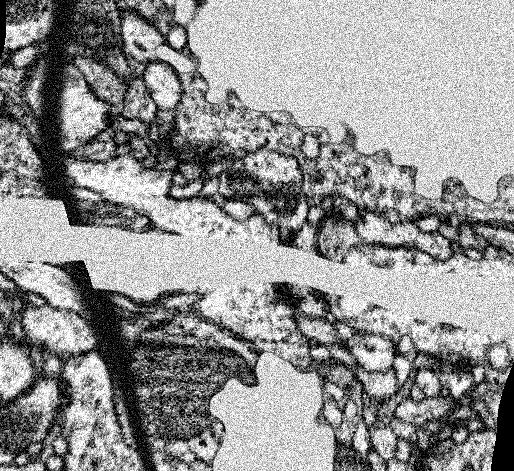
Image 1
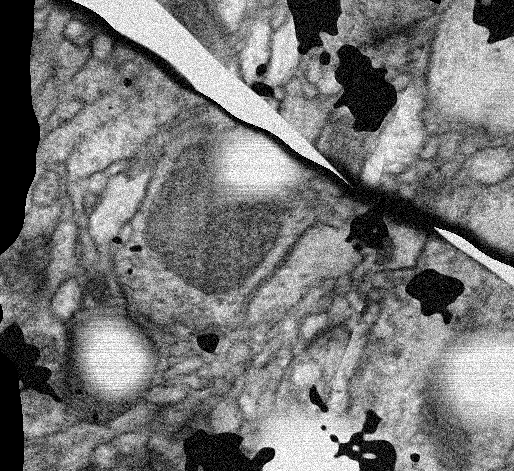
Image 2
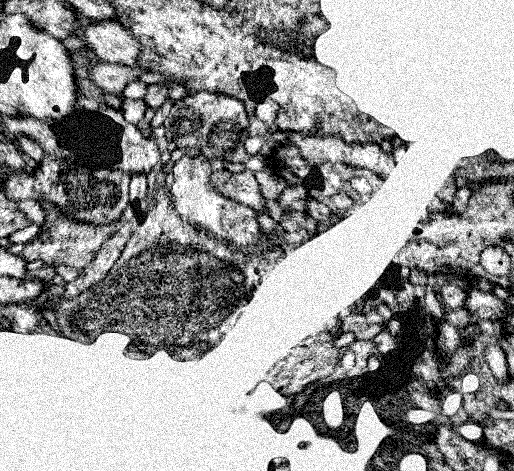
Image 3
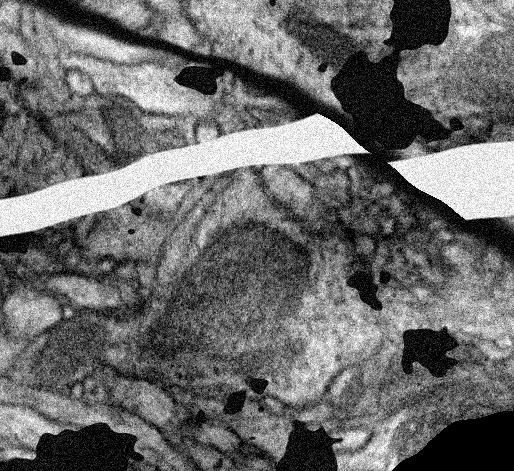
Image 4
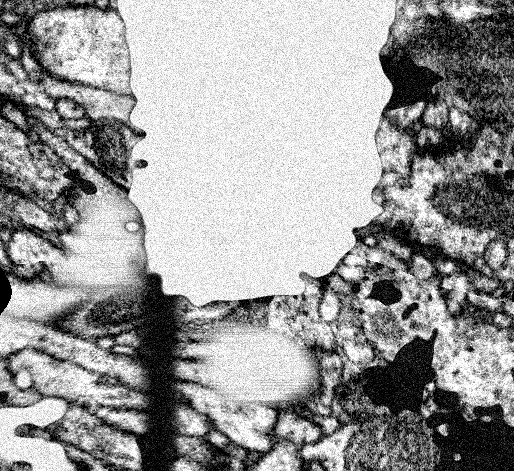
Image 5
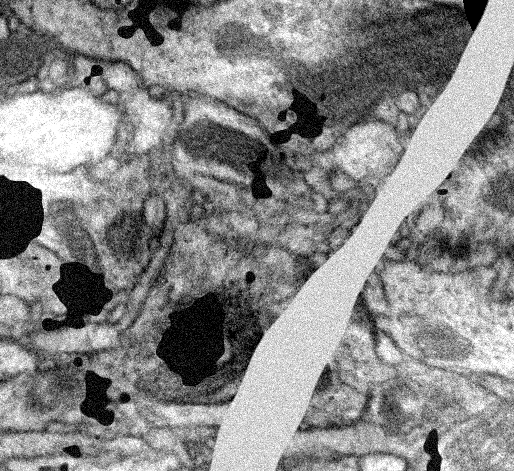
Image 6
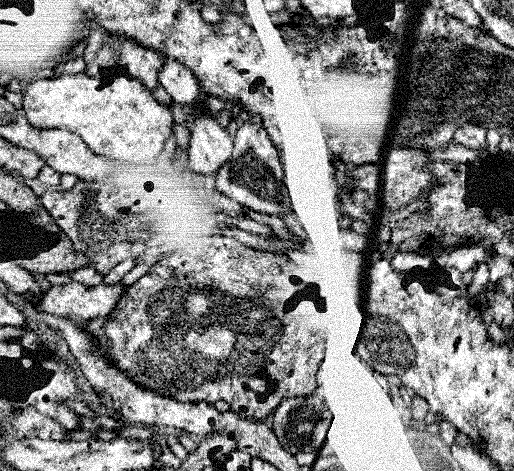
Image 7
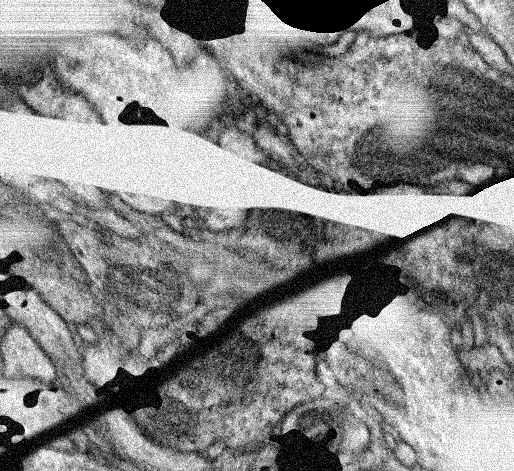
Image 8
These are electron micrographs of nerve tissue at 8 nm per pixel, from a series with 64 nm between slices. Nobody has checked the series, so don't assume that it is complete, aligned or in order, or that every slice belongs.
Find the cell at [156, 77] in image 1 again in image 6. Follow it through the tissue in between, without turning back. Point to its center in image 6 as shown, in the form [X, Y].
[150, 118]

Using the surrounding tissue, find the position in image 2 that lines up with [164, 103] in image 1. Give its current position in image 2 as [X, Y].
[478, 166]

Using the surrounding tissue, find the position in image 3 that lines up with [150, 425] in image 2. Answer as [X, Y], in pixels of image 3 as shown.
[426, 376]

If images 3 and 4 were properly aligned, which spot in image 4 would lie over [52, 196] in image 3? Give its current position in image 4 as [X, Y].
[96, 137]

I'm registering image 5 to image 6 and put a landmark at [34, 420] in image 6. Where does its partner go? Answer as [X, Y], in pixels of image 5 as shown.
[91, 331]

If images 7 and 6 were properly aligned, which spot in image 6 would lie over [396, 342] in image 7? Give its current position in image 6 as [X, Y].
[445, 337]

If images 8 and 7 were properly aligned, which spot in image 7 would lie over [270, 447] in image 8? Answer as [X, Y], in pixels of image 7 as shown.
[265, 428]

